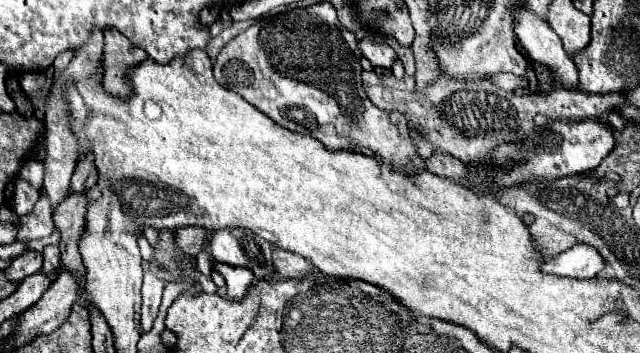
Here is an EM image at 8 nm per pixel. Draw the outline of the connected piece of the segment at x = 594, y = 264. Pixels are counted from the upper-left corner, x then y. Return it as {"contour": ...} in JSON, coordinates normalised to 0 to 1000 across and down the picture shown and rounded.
{"contour":[[[900,691],[891,708],[878,714],[875,725],[853,742],[850,771],[863,771],[872,782],[891,782],[891,788],[928,788],[934,771],[947,759],[944,731],[931,714],[931,703],[919,691]]]}

